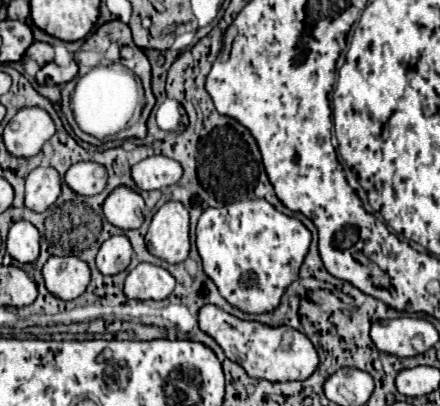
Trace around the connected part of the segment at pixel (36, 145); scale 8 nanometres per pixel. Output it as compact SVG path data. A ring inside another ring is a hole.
M22 108L22 110L8 122L8 126L4 128L4 134L2 134L2 136L4 136L6 148L8 148L8 152L10 152L12 156L30 158L30 156L34 156L34 154L38 154L38 152L42 150L44 142L50 140L50 138L54 136L54 132L56 132L56 126L54 126L54 122L52 122L52 118L50 118L48 112L44 112L42 108Z

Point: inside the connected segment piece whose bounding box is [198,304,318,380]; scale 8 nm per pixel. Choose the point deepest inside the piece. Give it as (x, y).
(271, 352)

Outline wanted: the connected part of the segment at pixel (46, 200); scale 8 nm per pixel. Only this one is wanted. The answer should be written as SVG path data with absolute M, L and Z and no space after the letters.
M38 166L26 178L26 206L34 212L48 210L60 196L60 174L52 166Z

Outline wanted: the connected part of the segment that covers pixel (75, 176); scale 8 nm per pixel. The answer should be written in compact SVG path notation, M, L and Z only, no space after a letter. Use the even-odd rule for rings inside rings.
M76 162L68 168L64 180L80 196L100 194L106 186L106 168L96 162Z

